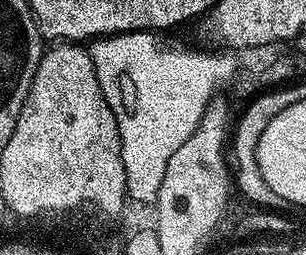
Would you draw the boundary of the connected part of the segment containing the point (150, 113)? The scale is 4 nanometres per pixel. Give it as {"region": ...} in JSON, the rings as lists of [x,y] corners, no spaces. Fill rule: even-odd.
{"region":[[[151,31],[113,33],[110,37],[96,37],[89,45],[93,67],[97,71],[97,83],[117,119],[121,159],[125,163],[127,197],[149,203],[155,203],[158,199],[169,159],[196,131],[207,106],[220,92],[218,89],[235,73],[235,61],[231,58],[234,56],[230,52],[206,53],[203,49],[190,49],[187,45],[166,45],[159,37],[162,36]]]}

